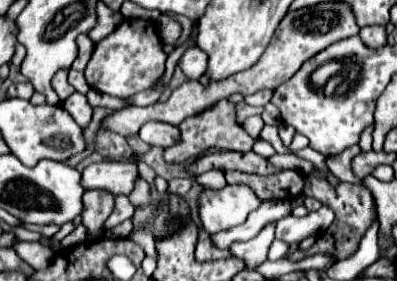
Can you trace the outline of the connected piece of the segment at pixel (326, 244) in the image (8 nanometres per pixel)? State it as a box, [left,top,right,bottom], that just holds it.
[289,176,377,262]

